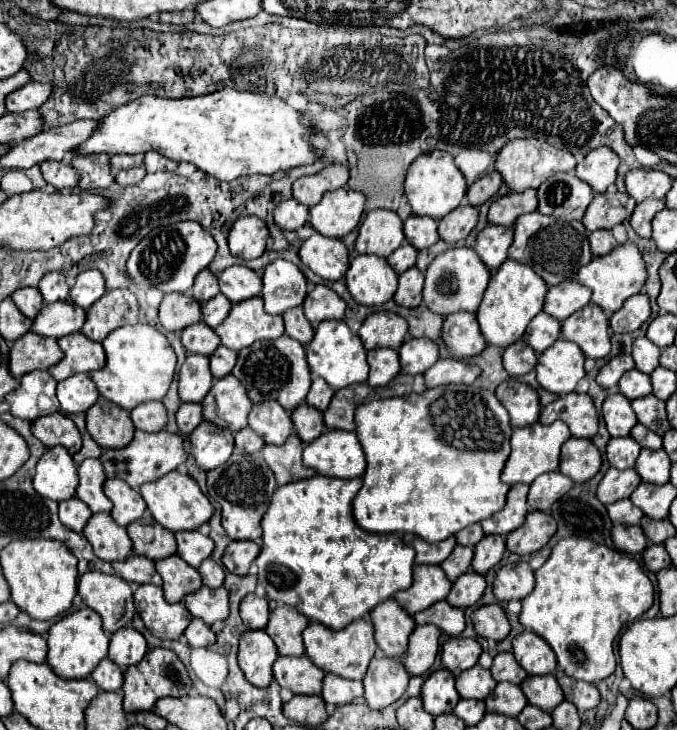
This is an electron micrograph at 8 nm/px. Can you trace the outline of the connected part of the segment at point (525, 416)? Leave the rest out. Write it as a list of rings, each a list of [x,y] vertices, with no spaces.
[[[507,379],[495,393],[507,409],[513,427],[529,427],[539,419],[539,397],[529,385],[517,379]]]

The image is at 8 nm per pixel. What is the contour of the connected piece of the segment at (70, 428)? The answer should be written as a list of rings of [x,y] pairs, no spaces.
[[[51,413],[39,417],[31,423],[31,433],[45,445],[55,447],[63,445],[71,455],[75,455],[81,447],[81,435],[75,429],[75,423],[63,413]]]

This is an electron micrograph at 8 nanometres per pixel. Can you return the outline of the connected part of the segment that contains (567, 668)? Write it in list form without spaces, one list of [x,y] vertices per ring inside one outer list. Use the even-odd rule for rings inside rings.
[[[571,537],[559,541],[553,547],[551,557],[545,561],[545,565],[535,571],[535,579],[535,589],[521,601],[523,609],[519,613],[519,623],[549,643],[549,647],[557,655],[559,667],[567,677],[587,683],[609,677],[615,671],[615,637],[627,623],[633,623],[653,605],[653,585],[639,563],[617,549],[609,549],[603,543]]]

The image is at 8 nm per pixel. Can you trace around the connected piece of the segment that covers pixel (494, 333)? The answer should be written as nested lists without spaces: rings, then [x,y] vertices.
[[[507,259],[497,269],[497,273],[493,273],[489,287],[483,293],[483,301],[477,309],[477,321],[479,321],[485,341],[489,345],[505,349],[511,343],[515,343],[517,339],[521,339],[529,321],[543,309],[545,293],[547,293],[545,281],[537,273],[533,273],[531,267],[527,267],[519,261]]]

